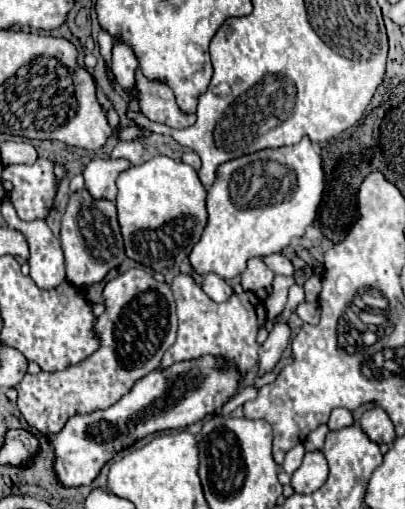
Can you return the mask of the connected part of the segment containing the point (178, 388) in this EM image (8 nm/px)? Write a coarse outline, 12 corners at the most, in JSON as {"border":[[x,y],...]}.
{"border":[[213,356],[153,370],[49,436],[59,486],[91,484],[135,440],[219,412]]}

